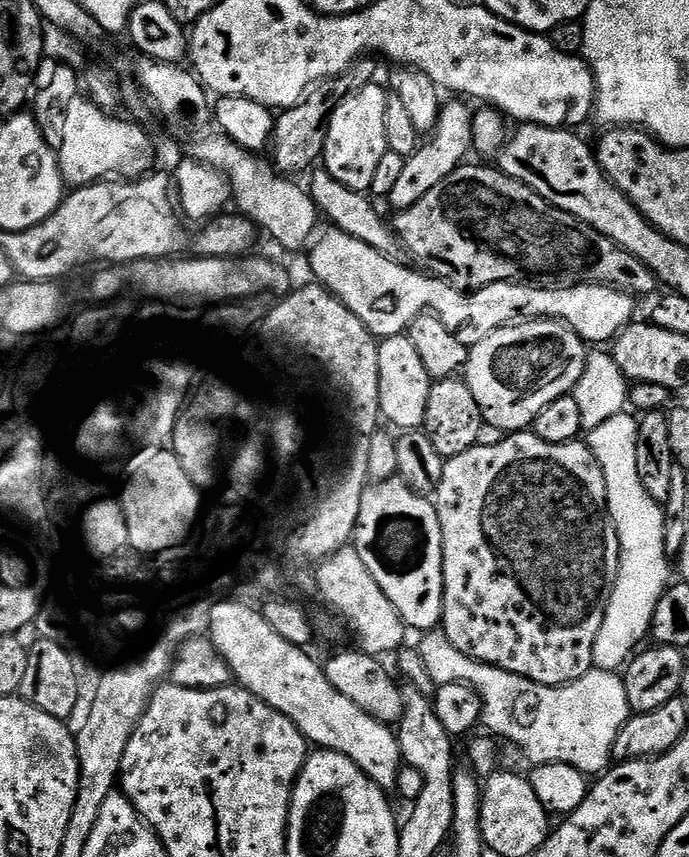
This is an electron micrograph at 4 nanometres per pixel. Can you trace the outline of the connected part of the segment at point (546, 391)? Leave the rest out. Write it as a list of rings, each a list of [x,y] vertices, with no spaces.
[[[521,320],[471,345],[466,379],[489,429],[511,434],[527,429],[558,398],[573,391],[586,370],[589,345],[561,320]]]

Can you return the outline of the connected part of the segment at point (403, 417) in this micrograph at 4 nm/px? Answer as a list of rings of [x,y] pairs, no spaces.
[[[408,335],[386,336],[378,344],[378,370],[380,371],[380,414],[385,421],[393,424],[393,429],[423,429],[426,418],[426,402],[430,402],[433,378],[422,366],[418,350]]]

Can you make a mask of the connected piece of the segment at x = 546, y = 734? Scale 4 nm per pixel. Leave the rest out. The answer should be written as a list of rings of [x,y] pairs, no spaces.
[[[443,630],[423,633],[419,639],[418,664],[424,667],[433,685],[470,685],[484,703],[482,720],[493,732],[489,733],[517,744],[533,765],[565,763],[585,774],[600,774],[613,763],[614,738],[618,738],[618,730],[622,730],[630,715],[623,675],[593,666],[573,684],[551,688],[462,654]]]

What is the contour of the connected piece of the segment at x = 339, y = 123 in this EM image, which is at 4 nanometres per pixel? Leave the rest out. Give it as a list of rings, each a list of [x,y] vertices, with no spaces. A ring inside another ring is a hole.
[[[373,82],[362,86],[362,90],[347,96],[338,106],[338,110],[334,110],[334,118],[330,118],[330,130],[326,134],[326,146],[322,157],[322,166],[325,171],[334,174],[334,178],[338,178],[338,182],[342,182],[342,186],[350,186],[350,190],[358,190],[362,193],[367,193],[371,189],[374,182],[374,173],[376,173],[382,154],[388,152],[386,102],[389,93],[383,92],[378,85],[379,83]]]

